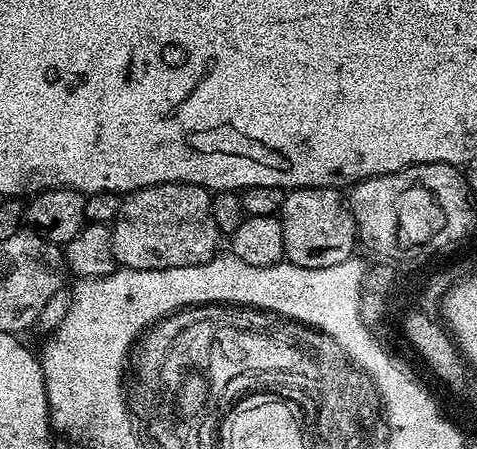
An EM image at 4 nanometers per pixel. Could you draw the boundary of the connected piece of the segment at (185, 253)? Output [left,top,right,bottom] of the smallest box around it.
[110,185,221,269]

